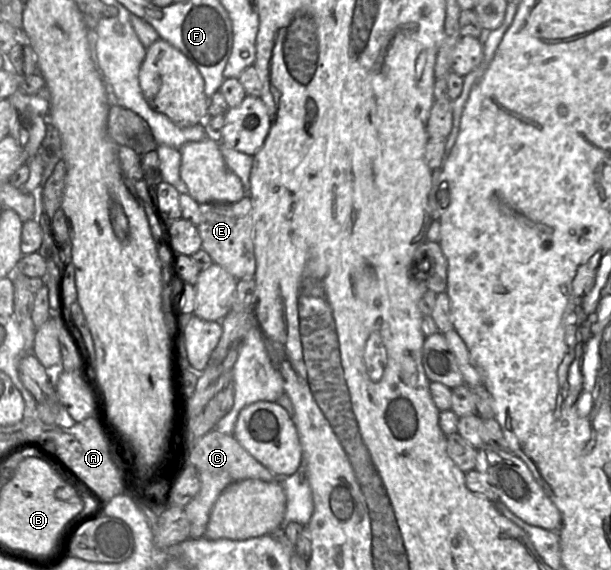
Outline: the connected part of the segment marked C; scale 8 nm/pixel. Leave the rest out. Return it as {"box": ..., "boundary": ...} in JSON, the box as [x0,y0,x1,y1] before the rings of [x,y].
{"box":[184,429,283,538],"boundary":[[[213,429],[213,430],[209,431],[207,434],[205,434],[203,437],[201,437],[197,441],[196,445],[190,450],[190,453],[189,453],[189,462],[188,463],[194,465],[194,467],[196,468],[196,470],[197,470],[197,472],[199,474],[199,479],[200,479],[200,491],[199,491],[199,493],[184,508],[185,512],[187,514],[187,517],[189,519],[189,522],[190,522],[190,538],[201,538],[201,537],[204,537],[204,534],[205,534],[205,531],[206,531],[206,528],[207,528],[207,524],[208,524],[208,520],[209,520],[209,516],[210,516],[210,512],[211,512],[211,510],[212,510],[212,508],[213,508],[216,500],[220,496],[220,494],[230,484],[235,483],[237,481],[245,480],[245,479],[259,479],[259,480],[263,480],[263,481],[274,481],[275,479],[283,479],[283,478],[277,478],[270,470],[268,470],[265,466],[263,466],[260,462],[258,462],[253,456],[251,456],[240,445],[240,443],[237,441],[237,439],[234,437],[234,435],[223,434],[223,433],[217,431],[216,429]]]}

